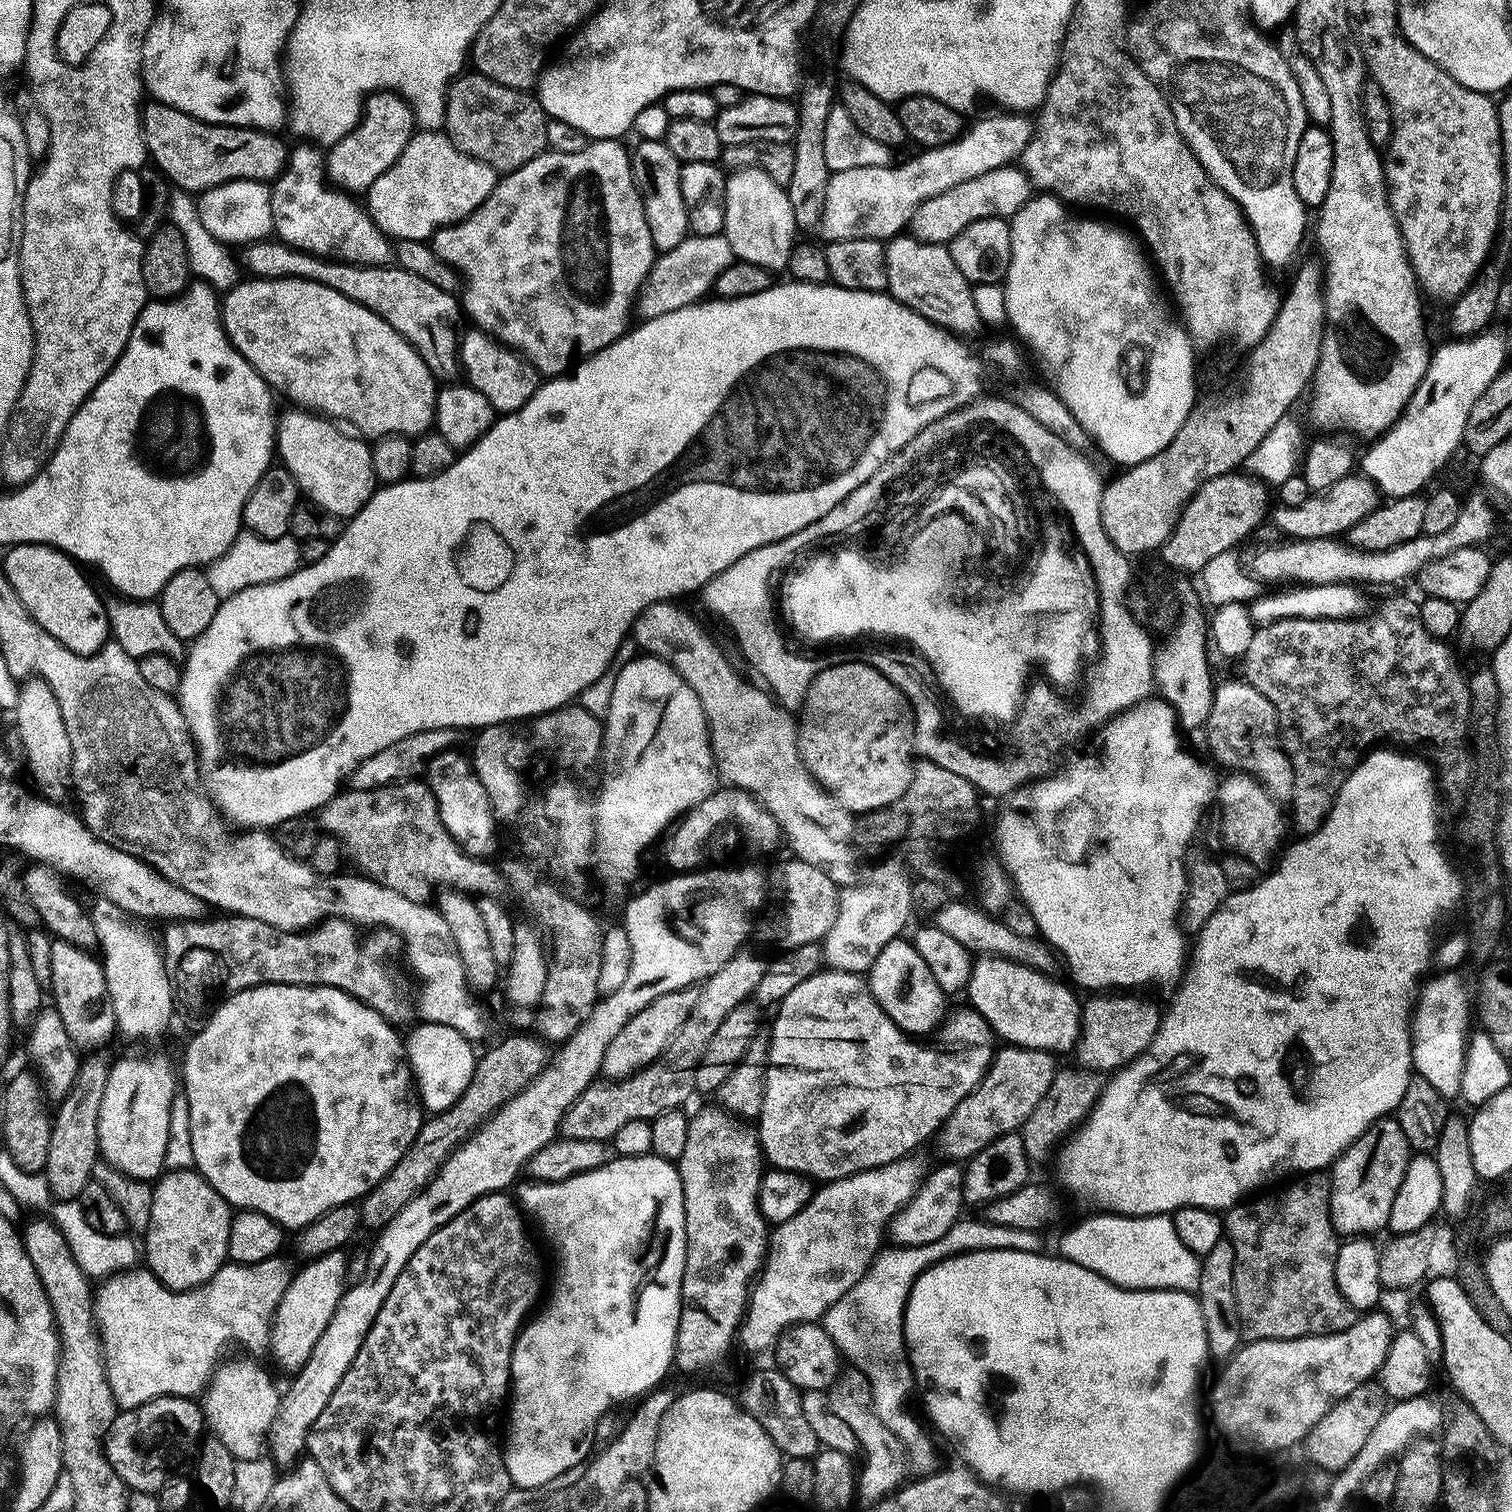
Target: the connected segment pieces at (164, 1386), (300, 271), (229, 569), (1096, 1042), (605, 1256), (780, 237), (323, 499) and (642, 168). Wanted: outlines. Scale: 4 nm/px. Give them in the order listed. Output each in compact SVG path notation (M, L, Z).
M279 1255L275 1256L273 1260L258 1262L257 1264L233 1264L229 1262L218 1270L218 1274L214 1274L214 1278L210 1282L206 1282L200 1288L192 1288L189 1292L172 1292L151 1270L143 1270L144 1272L138 1272L139 1270L123 1271L105 1279L99 1285L101 1288L97 1287L95 1289L94 1307L96 1310L96 1327L100 1329L100 1343L104 1345L104 1369L108 1375L110 1390L116 1399L117 1409L141 1408L143 1404L148 1404L152 1400L166 1398L167 1396L199 1397L212 1383L212 1375L216 1373L216 1369L222 1363L220 1355L227 1350L228 1344L237 1344L238 1347L245 1348L248 1351L245 1353L248 1354L254 1354L250 1352L267 1353L271 1342L276 1311L294 1277L291 1262L284 1259L283 1255Z
M269 238L258 244L247 245L243 249L244 260L242 268L245 273L251 274L258 280L309 280L318 282L322 286L330 286L330 290L338 290L338 294L346 294L354 302L366 306L374 314L382 317L387 324L394 326L402 338L406 338L418 350L418 354L430 366L430 370L441 381L456 382L461 379L462 365L460 362L461 337L456 337L456 323L462 320L462 304L453 293L438 290L426 278L418 278L418 274L410 274L405 268L393 266L390 268L367 268L357 264L342 264L330 260L322 260L318 256L311 256L308 252L297 252L289 244L281 244L279 239Z
M241 531L228 553L215 560L207 569L210 586L214 586L214 594L218 594L221 601L226 601L234 594L242 594L242 590L285 580L288 576L300 571L302 567L300 546L301 541L291 535L277 540L263 540L253 532Z
M1096 994L1083 1005L1082 1034L1074 1051L1085 1071L1115 1074L1136 1061L1149 1048L1161 1028L1163 1011L1136 994Z
M643 1156L642 1158L612 1158L601 1165L600 1168L594 1169L590 1172L582 1173L580 1176L570 1177L569 1180L561 1184L548 1184L529 1182L524 1189L521 1190L520 1196L518 1195L518 1204L521 1209L529 1217L533 1216L534 1219L540 1223L542 1231L548 1235L548 1240L552 1243L552 1248L556 1251L556 1260L560 1265L556 1268L556 1281L552 1284L552 1293L548 1296L548 1305L544 1309L539 1309L538 1315L531 1322L525 1323L522 1331L516 1337L515 1347L512 1349L512 1382L510 1385L510 1408L512 1404L512 1433L509 1434L508 1440L512 1445L507 1445L504 1453L504 1461L510 1470L510 1478L513 1485L517 1489L527 1490L526 1488L548 1488L548 1483L553 1481L558 1475L563 1474L566 1470L571 1470L574 1466L585 1463L586 1457L584 1452L580 1449L580 1443L591 1434L596 1428L596 1423L611 1410L615 1404L624 1404L627 1400L639 1401L641 1398L647 1397L653 1390L659 1389L660 1384L668 1376L668 1371L673 1371L676 1362L676 1339L678 1338L678 1322L680 1321L680 1311L682 1310L682 1282L684 1281L684 1270L686 1268L686 1254L688 1253L688 1243L686 1242L686 1206L684 1205L684 1187L682 1186L682 1178L680 1177L680 1169L673 1161L663 1160L657 1156Z
M736 172L727 179L723 233L725 240L732 248L735 259L741 263L766 269L768 266L774 266L776 250L794 251L797 247L800 240L798 239L798 222L796 220L796 208L787 194L789 191L785 187L777 185L773 179L761 178L762 180L760 180L754 176L757 175Z
M292 410L278 420L278 456L311 503L351 518L359 514L378 490L372 448L355 435L339 432L333 421L307 410Z
M640 140L637 143L635 152L631 153L632 158L632 177L638 181L638 191L644 202L644 213L648 219L648 225L652 228L652 237L656 243L657 253L663 254L682 246L682 242L689 239L690 229L688 218L690 215L690 206L685 202L682 194L682 165L678 158L668 149L667 143L662 140Z

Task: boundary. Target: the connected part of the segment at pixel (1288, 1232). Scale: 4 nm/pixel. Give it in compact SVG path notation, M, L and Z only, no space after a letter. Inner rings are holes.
M1316 1178L1309 1180L1312 1180L1309 1184L1296 1184L1289 1192L1269 1191L1247 1202L1241 1202L1235 1208L1228 1209L1223 1219L1205 1208L1180 1208L1171 1213L1178 1238L1182 1240L1186 1250L1190 1250L1195 1256L1206 1257L1225 1236L1232 1244L1234 1290L1237 1292L1236 1319L1241 1337L1249 1344L1329 1336L1342 1330L1350 1330L1350 1326L1357 1322L1358 1313L1348 1305L1346 1298L1342 1298L1336 1281L1336 1263L1341 1241L1332 1226L1331 1187L1324 1185L1323 1188Z

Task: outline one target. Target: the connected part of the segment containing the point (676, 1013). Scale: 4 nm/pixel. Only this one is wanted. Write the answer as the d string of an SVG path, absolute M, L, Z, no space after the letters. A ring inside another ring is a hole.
M687 988L674 994L666 994L666 998L658 998L654 1006L646 1006L646 1010L642 1010L642 1014L638 1014L638 1018L634 1018L634 1022L630 1022L630 1026L626 1026L626 1030L622 1030L622 1034L618 1034L614 1042L610 1042L610 1050L606 1050L604 1059L603 1075L609 1081L626 1080L662 1058L670 1042L678 1038L678 1030L682 1030L690 1014L694 1014L694 1006L698 1006L699 997L700 993L696 988Z

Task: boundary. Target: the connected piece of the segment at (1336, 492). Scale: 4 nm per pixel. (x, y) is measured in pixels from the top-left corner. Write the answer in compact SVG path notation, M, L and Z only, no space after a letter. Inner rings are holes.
M1351 476L1338 482L1337 486L1331 488L1326 493L1316 494L1308 498L1302 506L1286 507L1279 505L1277 511L1271 513L1271 521L1274 520L1277 528L1284 534L1288 535L1292 540L1327 540L1335 539L1345 535L1354 526L1362 523L1366 517L1379 507L1380 501L1379 491L1371 481L1362 476Z

